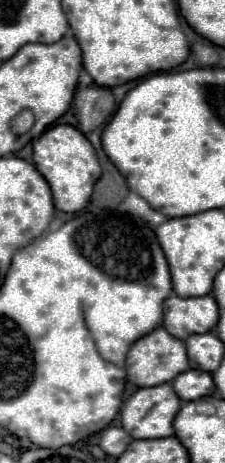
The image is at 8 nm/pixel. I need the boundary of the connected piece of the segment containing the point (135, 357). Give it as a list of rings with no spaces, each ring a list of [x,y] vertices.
[[[162,325],[156,327],[152,333],[140,337],[130,347],[126,357],[127,380],[138,387],[152,387],[152,385],[170,383],[178,373],[184,373],[188,369],[190,369],[190,365],[188,365],[184,341],[172,337]]]

